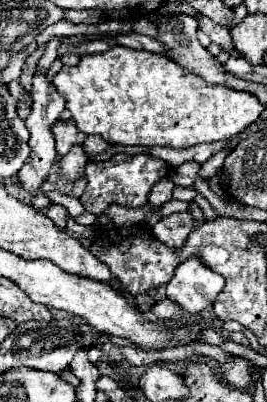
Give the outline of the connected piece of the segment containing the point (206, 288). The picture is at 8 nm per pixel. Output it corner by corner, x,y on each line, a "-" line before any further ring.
197,257
185,259
175,267
171,281
167,283
167,297
177,301
185,311
199,313
215,301
225,281
219,273
211,271

